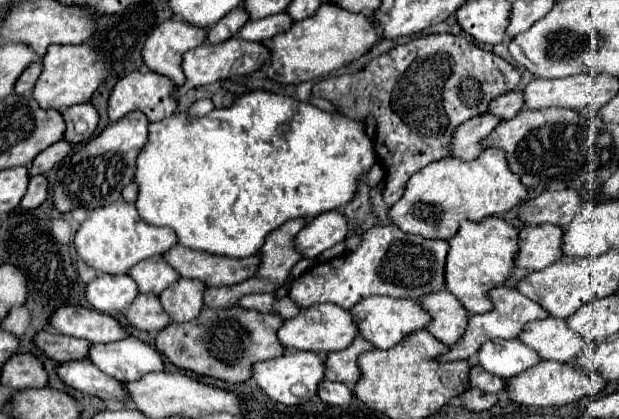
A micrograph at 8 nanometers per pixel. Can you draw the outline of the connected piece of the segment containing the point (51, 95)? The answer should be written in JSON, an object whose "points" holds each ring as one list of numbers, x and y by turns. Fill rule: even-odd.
{"points":[[89,44,49,46,49,50,43,58,43,72,41,72,41,78,37,80,33,96,45,108,65,110,73,104,89,102,93,92,99,86,103,86,111,76,113,76,111,62,107,62,107,58]]}

